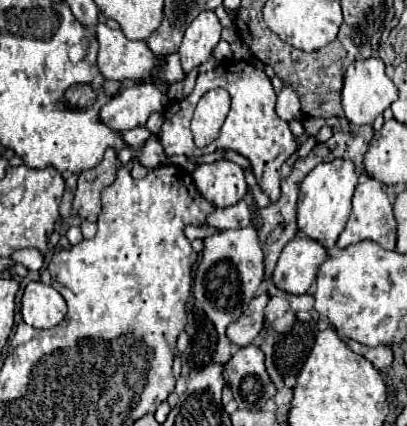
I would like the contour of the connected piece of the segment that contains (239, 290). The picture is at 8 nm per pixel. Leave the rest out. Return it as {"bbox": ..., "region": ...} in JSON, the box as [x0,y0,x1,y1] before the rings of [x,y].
{"bbox":[192,227,264,363],"region":[[[244,227],[244,229],[228,229],[220,231],[216,235],[210,235],[204,239],[204,251],[200,255],[200,261],[196,263],[194,269],[194,283],[192,283],[192,295],[196,303],[200,303],[202,311],[208,315],[208,319],[214,323],[216,333],[218,333],[218,347],[213,357],[214,363],[228,363],[232,357],[232,343],[226,339],[226,327],[228,323],[236,321],[244,307],[252,301],[256,289],[262,283],[264,275],[264,255],[258,245],[256,229]]]}

